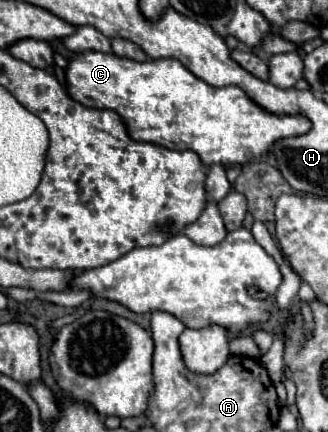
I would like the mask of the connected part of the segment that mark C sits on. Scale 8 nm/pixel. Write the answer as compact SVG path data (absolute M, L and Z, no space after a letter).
M87 50L87 52L75 54L75 58L69 60L65 68L65 80L67 80L67 92L73 100L89 108L117 112L131 140L151 142L169 150L191 150L199 154L205 166L215 162L221 162L225 166L245 164L247 154L261 158L273 146L275 140L285 136L305 134L311 126L309 120L301 116L277 116L277 114L269 114L261 110L237 86L227 86L227 88L209 86L207 82L193 76L179 60L173 60L173 58L133 62L127 58L119 58L115 54Z

